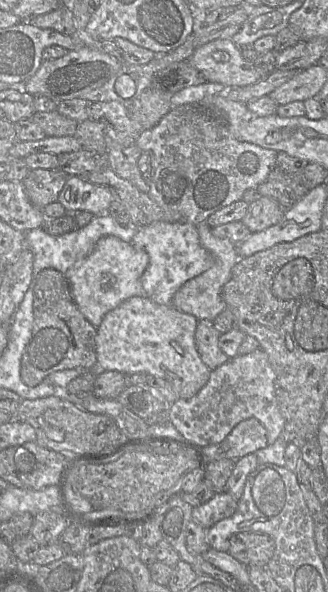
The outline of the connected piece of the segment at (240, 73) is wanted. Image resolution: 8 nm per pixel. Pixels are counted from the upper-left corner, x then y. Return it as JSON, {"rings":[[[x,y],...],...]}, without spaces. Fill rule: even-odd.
{"rings":[[[215,39],[199,46],[189,61],[207,81],[220,83],[226,88],[249,86],[266,77],[265,71],[242,57],[240,48],[233,43],[232,39]]]}

